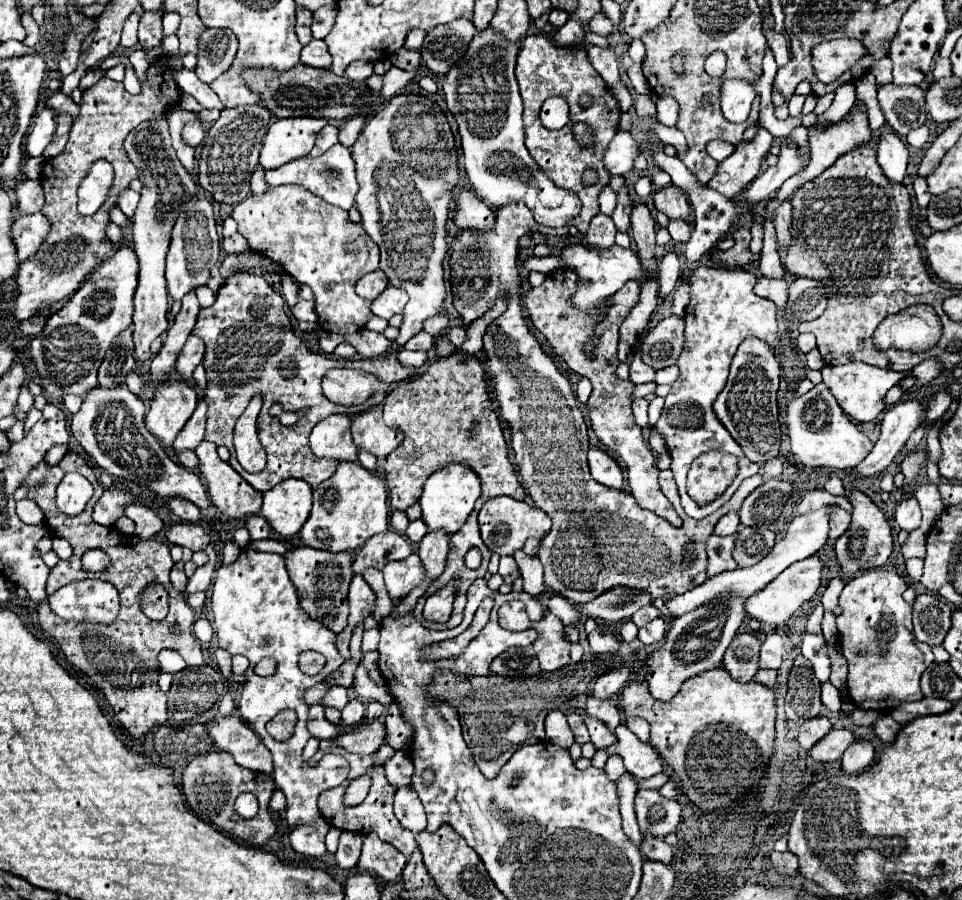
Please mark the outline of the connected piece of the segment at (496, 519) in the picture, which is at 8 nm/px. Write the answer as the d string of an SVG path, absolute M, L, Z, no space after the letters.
M496 496L490 502L486 502L478 512L478 522L480 522L480 532L482 532L484 544L498 556L512 556L514 552L522 550L522 546L528 538L540 540L552 526L552 520L550 520L550 516L546 516L546 512L542 512L540 508L530 506L522 500L514 500L510 496Z

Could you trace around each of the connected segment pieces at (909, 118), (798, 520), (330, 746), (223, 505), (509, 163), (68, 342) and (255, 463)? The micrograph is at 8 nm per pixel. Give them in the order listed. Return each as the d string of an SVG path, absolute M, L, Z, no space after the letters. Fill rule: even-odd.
M878 86L878 102L886 122L898 136L906 136L926 120L924 90L918 86Z
M822 508L818 512L810 512L810 514L804 514L804 516L796 516L786 534L784 534L784 540L776 542L776 546L772 548L772 552L762 558L758 564L750 566L750 568L736 568L736 570L730 570L730 572L720 572L718 576L712 576L708 578L704 584L700 586L694 586L690 592L684 592L682 596L674 596L666 602L672 618L678 618L686 612L692 612L694 608L700 608L702 604L708 604L710 600L718 598L718 596L752 596L754 592L762 590L766 584L770 584L782 570L786 570L790 564L798 562L798 560L804 560L812 554L816 554L818 550L824 548L824 544L828 542L828 508Z
M322 740L318 752L308 760L308 764L310 764L310 766L316 766L318 760L320 760L324 754L330 754L330 752L342 754L342 756L348 760L348 764L350 764L350 776L348 776L348 778L354 780L354 778L358 778L358 776L370 772L370 776L372 776L372 788L370 788L366 800L364 800L360 806L342 806L342 796L344 796L344 790L346 790L344 784L342 784L342 786L336 786L336 788L330 788L330 790L324 790L324 792L318 796L318 808L320 808L320 812L322 812L322 816L328 820L328 824L330 824L330 826L336 826L336 828L340 828L340 830L350 830L350 832L358 832L358 834L376 832L382 840L386 840L388 844L392 844L394 848L398 848L404 856L410 856L410 852L414 852L414 848L418 848L418 846L416 846L414 834L412 834L410 830L402 828L400 822L396 820L394 812L392 812L394 788L388 784L382 766L370 768L370 766L372 766L372 758L370 758L370 756L358 756L358 754L344 752L342 748L338 748L338 746L334 744L334 740Z
M204 440L198 448L196 448L196 454L198 454L198 460L200 460L200 476L204 478L204 484L208 486L208 492L210 492L210 498L212 498L212 504L226 516L230 518L246 518L246 516L252 516L252 514L258 514L260 512L260 506L262 506L262 492L254 492L254 488L250 488L250 484L228 464L228 462L222 462L216 454L216 446L208 440Z
M492 28L478 32L474 40L468 46L466 56L444 76L444 96L448 110L454 112L458 122L458 132L462 138L462 150L464 150L464 168L468 174L468 180L472 188L476 190L478 198L486 202L492 210L506 206L510 202L524 202L530 212L534 214L538 224L544 226L566 226L572 218L580 214L580 200L574 196L574 192L566 192L564 188L558 188L550 176L538 168L534 158L524 146L524 126L522 126L522 98L518 90L518 82L514 78L514 66L516 66L516 54L518 44L508 42L502 34L492 32Z
M118 248L112 258L102 262L84 286L54 314L30 342L30 358L38 370L44 394L50 400L62 400L64 394L84 396L98 386L96 374L102 356L118 332L132 326L132 296L138 284L138 260L130 248Z
M254 396L244 410L244 414L238 418L234 428L234 448L238 462L248 472L260 472L266 466L266 452L260 444L258 430L256 430L256 418L262 408L262 396Z

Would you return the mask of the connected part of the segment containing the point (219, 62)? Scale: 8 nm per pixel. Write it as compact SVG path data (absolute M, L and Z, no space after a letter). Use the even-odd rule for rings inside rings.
M208 28L200 36L196 76L206 84L214 82L220 74L224 74L232 66L236 50L238 50L238 40L234 32Z

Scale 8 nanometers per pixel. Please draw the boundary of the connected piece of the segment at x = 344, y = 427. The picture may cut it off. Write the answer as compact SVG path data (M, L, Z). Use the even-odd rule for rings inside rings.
M332 414L326 420L320 420L310 434L310 448L320 458L354 462L358 458L358 448L352 442L350 418Z

